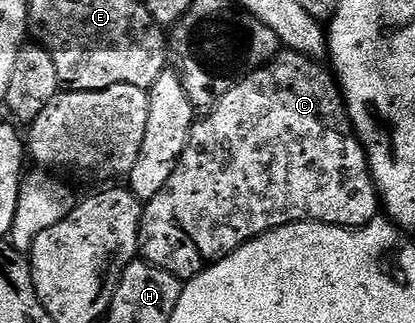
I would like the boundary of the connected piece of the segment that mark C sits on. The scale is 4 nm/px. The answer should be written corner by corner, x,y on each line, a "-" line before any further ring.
278,52
277,56
267,62
262,69
257,69
251,75
244,77
235,87
231,87
231,91
227,91
227,95
221,97
221,102
202,116
205,117
202,121
201,118
194,120
187,147
171,179
167,179
167,187
163,187
163,191
159,191
155,199
148,201
141,214
139,253
144,260
171,275
188,279
198,277
204,269
209,268
216,261
222,261
251,239
296,221
318,221
324,225
342,225
345,229
359,229
378,216
377,187
373,184
372,175
369,174
369,161
365,157
365,148
362,147
357,132
353,129
353,123
349,119
349,111
345,107
345,98
340,85
337,84
334,74
326,66
325,70
321,64
320,60
304,57
301,53

